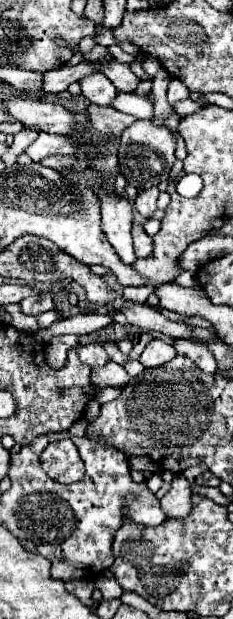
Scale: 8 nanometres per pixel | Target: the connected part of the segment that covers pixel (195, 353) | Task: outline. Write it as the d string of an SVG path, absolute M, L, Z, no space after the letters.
M179 339L179 341L173 343L173 347L177 349L177 353L183 353L183 355L187 355L189 359L193 359L193 363L195 363L203 373L215 373L215 371L217 371L215 357L211 355L207 343L189 341L189 339Z

